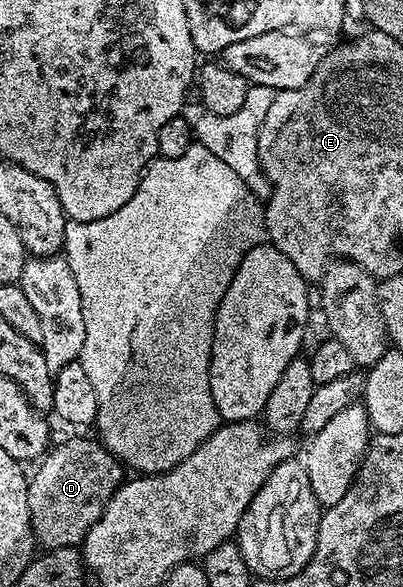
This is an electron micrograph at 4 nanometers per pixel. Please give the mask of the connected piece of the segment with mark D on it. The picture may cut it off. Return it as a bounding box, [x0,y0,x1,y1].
[28,436,124,550]

